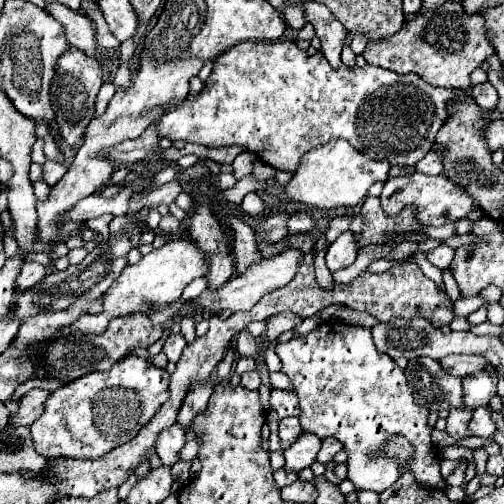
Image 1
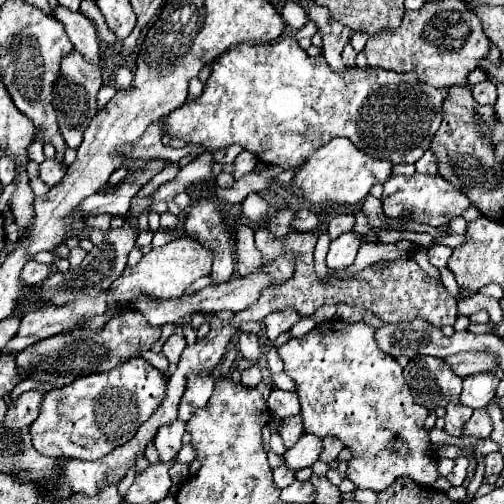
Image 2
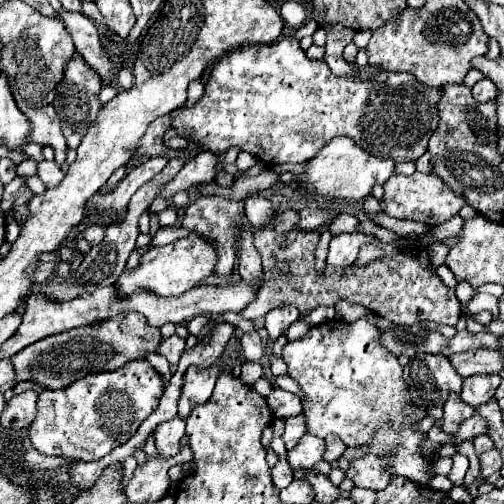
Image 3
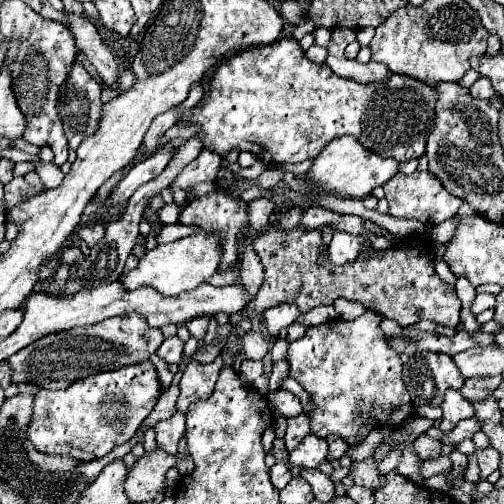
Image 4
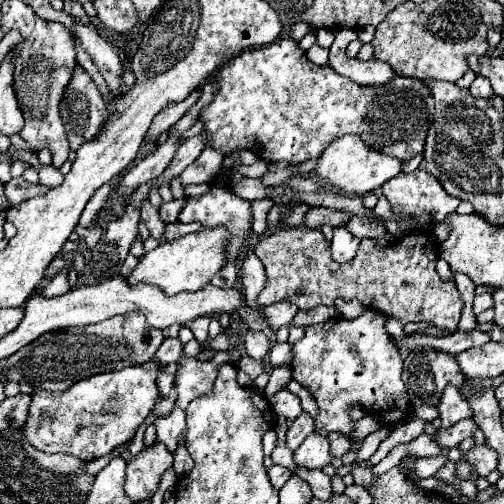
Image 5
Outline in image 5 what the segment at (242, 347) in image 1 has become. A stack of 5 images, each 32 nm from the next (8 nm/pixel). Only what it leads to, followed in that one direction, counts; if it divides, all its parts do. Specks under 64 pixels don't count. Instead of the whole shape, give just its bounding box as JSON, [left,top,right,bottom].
[244,330,270,360]

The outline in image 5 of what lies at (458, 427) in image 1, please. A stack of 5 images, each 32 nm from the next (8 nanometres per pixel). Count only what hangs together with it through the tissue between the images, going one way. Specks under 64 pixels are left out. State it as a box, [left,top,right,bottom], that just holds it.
[438,386,472,428]

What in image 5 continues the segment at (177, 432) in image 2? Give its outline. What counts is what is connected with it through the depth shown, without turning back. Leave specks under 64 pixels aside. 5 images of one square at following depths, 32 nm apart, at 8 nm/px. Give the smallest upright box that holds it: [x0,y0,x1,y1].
[156,406,186,452]

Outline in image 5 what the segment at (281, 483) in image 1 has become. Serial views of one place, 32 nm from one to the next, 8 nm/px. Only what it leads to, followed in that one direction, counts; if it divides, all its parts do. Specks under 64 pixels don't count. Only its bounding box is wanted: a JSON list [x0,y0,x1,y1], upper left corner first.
[268,464,292,490]

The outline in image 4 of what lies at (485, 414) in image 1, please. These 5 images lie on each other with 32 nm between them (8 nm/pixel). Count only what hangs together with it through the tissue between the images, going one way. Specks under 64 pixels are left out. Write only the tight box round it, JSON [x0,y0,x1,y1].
[442,416,482,446]

